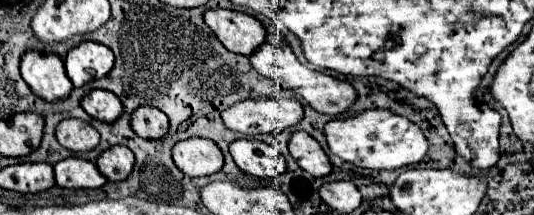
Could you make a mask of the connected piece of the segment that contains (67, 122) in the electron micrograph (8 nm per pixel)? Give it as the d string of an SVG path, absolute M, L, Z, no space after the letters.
M62 119L56 125L56 139L62 147L78 153L78 151L90 151L98 145L100 133L82 119Z

